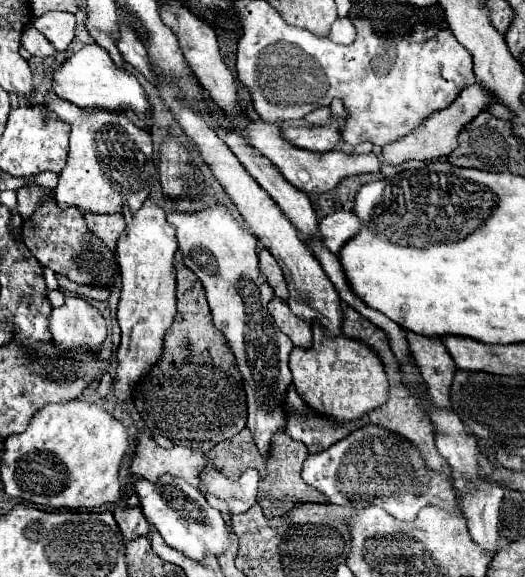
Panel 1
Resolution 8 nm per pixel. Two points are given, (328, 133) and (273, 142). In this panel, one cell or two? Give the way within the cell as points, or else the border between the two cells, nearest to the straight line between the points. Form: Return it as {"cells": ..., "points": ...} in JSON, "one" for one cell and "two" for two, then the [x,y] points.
{"cells":"two","points":[[282,130],[283,138],[286,138],[291,144],[295,144],[295,146],[299,145],[305,150],[320,153],[337,150]]}

